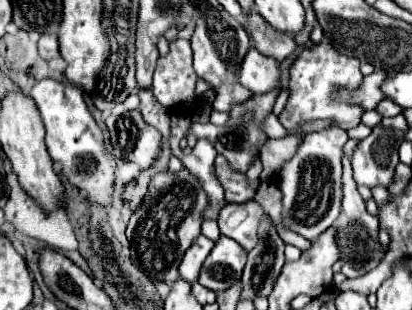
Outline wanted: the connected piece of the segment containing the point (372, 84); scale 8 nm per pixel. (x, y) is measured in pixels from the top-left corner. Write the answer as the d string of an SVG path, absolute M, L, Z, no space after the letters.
M378 70L370 76L364 76L362 86L354 94L350 94L348 90L340 90L338 98L354 102L354 104L362 106L364 110L376 110L376 106L386 98L386 94L382 92L382 84L386 78L388 78L388 74L384 70Z

